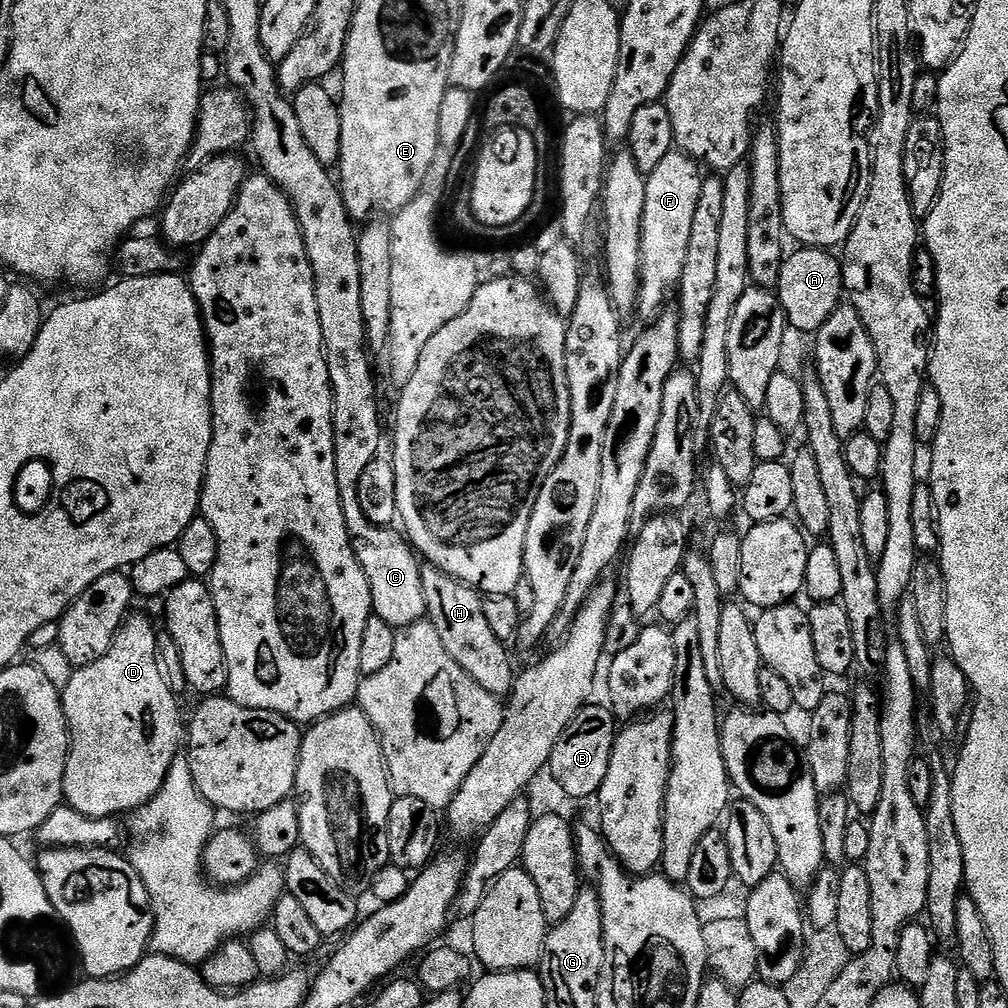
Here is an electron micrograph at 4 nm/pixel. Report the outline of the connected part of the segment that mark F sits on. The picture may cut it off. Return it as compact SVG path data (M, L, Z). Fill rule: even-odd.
M674 150L670 154L666 154L666 158L662 158L662 162L658 162L658 166L652 171L647 173L646 176L646 210L642 214L642 256L640 262L640 303L638 305L638 316L644 319L644 322L651 322L660 315L664 304L668 300L668 295L675 293L680 286L680 279L682 278L682 266L686 266L686 246L690 242L690 229L694 223L694 209L698 206L698 194L702 194L702 186L705 182L705 177L702 173L701 165L697 164L695 160L686 155L686 153L679 150Z

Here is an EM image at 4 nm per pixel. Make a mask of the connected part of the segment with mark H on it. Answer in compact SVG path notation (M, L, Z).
M424 566L420 573L428 607L427 619L431 620L434 630L438 630L438 638L442 638L442 646L446 646L450 658L454 658L454 662L458 662L458 666L462 666L462 670L482 686L482 690L497 698L507 697L514 683L512 660L508 657L509 645L494 638L494 630L490 630L486 623L486 614L482 614L484 596L437 568Z

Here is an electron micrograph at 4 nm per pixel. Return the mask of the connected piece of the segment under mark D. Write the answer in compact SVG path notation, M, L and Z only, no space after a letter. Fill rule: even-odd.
M129 615L128 619L116 632L114 642L110 646L110 650L106 650L106 654L102 658L98 658L98 662L90 662L84 668L78 668L73 671L70 682L62 689L62 699L64 702L64 713L68 719L68 730L70 733L70 747L68 749L68 765L66 766L66 774L64 775L64 800L67 807L78 810L87 816L94 818L113 818L119 817L119 812L123 814L131 814L137 808L142 807L146 802L150 802L162 790L162 786L166 782L166 778L170 774L172 764L177 760L182 752L182 741L186 736L186 720L180 717L180 704L177 693L173 692L168 680L164 677L164 671L160 669L160 655L156 652L156 634L158 628L154 626L144 616Z

